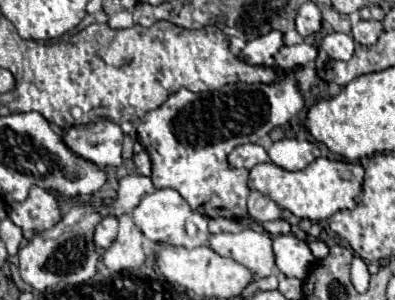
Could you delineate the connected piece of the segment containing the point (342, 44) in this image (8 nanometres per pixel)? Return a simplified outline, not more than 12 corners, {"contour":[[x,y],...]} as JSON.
{"contour":[[332,32],[322,38],[320,48],[332,60],[350,60],[354,40]]}

